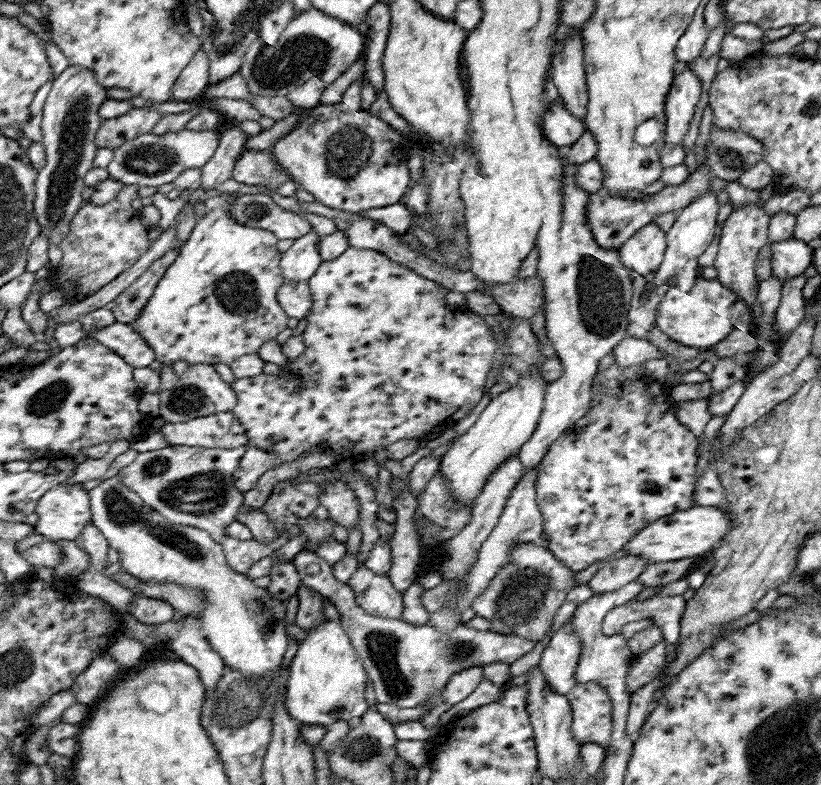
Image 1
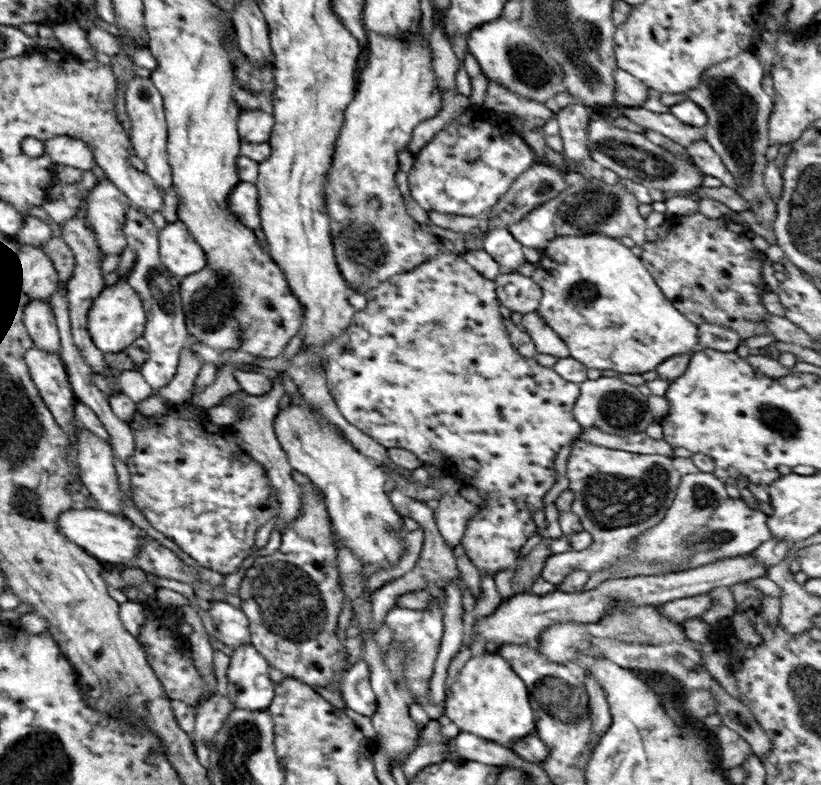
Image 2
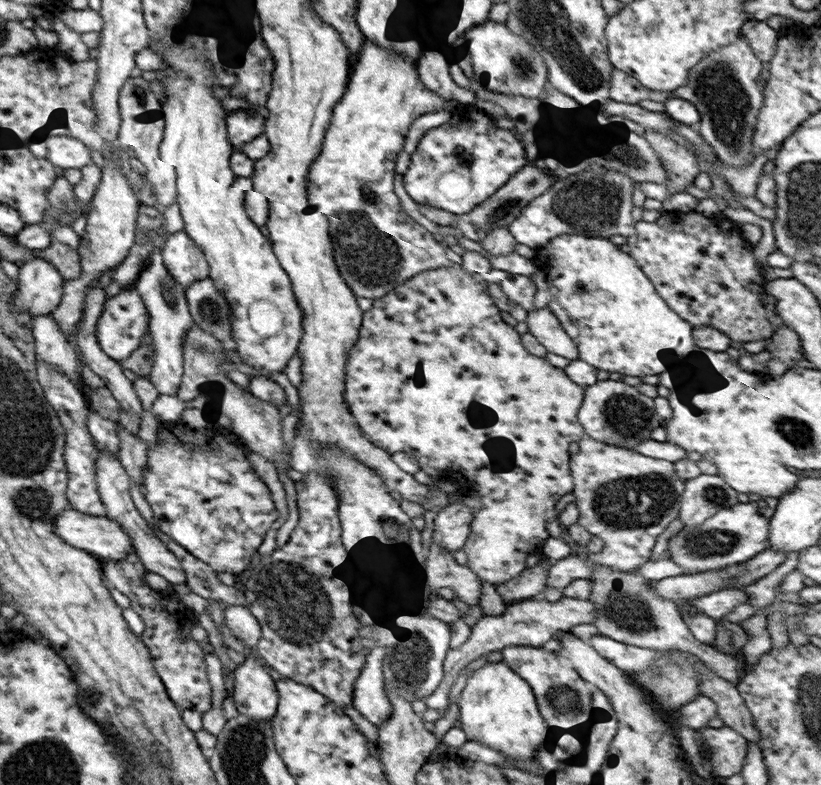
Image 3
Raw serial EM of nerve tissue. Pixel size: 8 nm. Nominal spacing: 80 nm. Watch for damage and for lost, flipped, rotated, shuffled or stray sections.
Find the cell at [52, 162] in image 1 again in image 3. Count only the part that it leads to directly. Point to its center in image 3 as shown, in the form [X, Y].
[723, 86]

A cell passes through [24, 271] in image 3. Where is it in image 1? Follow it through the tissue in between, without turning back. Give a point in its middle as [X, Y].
[788, 259]

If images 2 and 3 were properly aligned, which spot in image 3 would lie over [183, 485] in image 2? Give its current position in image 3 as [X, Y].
[190, 488]

